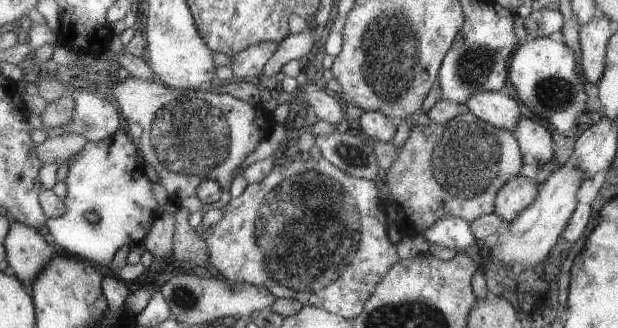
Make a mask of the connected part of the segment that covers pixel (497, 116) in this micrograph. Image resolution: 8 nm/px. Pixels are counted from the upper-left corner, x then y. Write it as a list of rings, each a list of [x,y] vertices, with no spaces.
[[[493,91],[476,92],[466,102],[466,106],[478,119],[513,133],[517,130],[523,114],[517,100]]]

